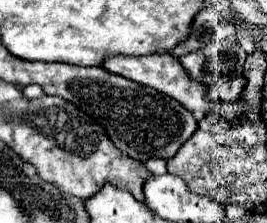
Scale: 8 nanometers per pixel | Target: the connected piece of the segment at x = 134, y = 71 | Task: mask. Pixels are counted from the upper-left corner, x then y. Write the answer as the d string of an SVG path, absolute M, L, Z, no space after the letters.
M119 54L119 56L109 56L109 58L103 58L101 68L111 72L111 74L129 78L137 84L149 86L157 92L163 92L163 94L175 98L177 102L181 102L195 116L203 116L207 112L215 112L221 118L227 118L227 120L233 120L235 116L243 116L243 102L241 100L239 102L223 102L223 104L207 102L205 86L199 86L197 82L187 82L187 78L183 78L183 68L179 66L179 60L171 58L169 54L147 54L147 56L121 56Z

